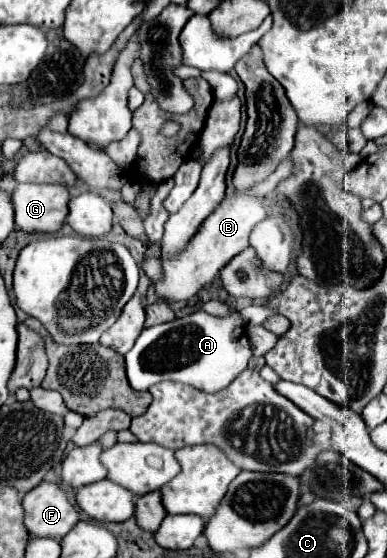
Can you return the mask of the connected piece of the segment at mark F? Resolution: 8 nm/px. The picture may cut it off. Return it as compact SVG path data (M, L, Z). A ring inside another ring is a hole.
M39 483L23 497L25 525L33 537L63 539L77 523L79 511L69 503L67 493L57 483Z

